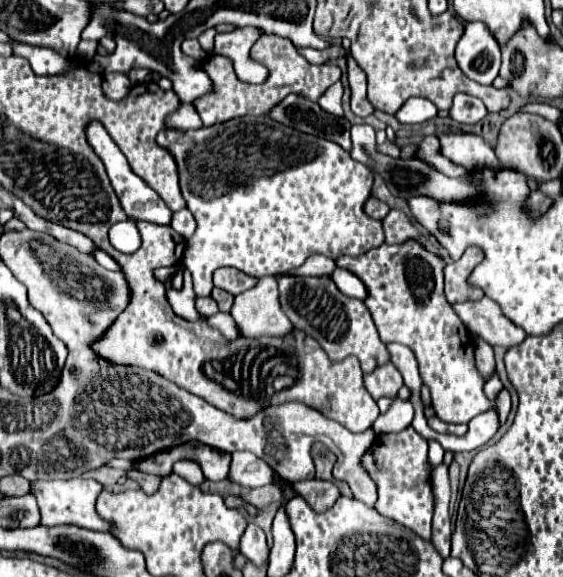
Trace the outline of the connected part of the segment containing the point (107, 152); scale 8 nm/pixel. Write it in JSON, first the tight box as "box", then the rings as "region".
{"box":[87,122,171,226],"region":[[[93,122],[91,126],[87,126],[87,136],[89,136],[89,142],[91,146],[95,148],[95,152],[99,154],[99,158],[103,160],[105,168],[107,168],[107,174],[109,174],[109,180],[111,180],[111,186],[113,190],[117,192],[119,200],[121,200],[121,206],[123,210],[127,212],[129,220],[131,222],[125,222],[123,226],[135,226],[137,220],[147,220],[147,222],[157,222],[157,224],[169,224],[171,222],[171,210],[167,208],[167,204],[159,198],[159,194],[155,194],[137,174],[133,174],[133,170],[129,168],[129,162],[127,158],[123,156],[123,152],[117,148],[117,144],[111,140],[111,136],[107,134],[107,130],[99,124],[99,122]]]}

